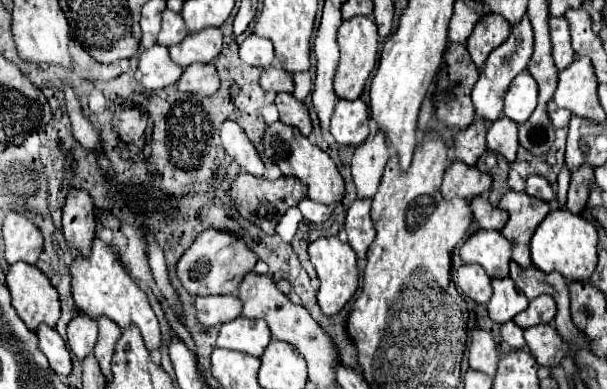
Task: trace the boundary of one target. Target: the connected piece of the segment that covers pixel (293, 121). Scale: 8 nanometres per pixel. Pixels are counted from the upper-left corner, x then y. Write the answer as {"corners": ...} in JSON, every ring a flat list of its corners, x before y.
{"corners":[[278,94,276,96,276,108,278,108,280,120,284,124,298,128,304,136,308,136,312,132,312,122,310,122,306,104,296,100,292,94]]}

